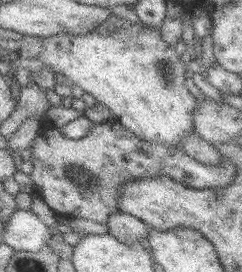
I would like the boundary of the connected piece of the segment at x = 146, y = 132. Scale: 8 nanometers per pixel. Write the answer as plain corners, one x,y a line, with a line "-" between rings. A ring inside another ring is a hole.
111,16
104,24
85,35
60,33
49,37
41,36
43,51
38,59
53,74
62,74
69,82
80,86
95,97
97,102
112,111
117,121
126,125
145,141
157,142
183,149
185,134
197,132
194,111
199,103
199,94
185,79
186,66
181,55
163,39
162,30
156,26
139,25
125,16

